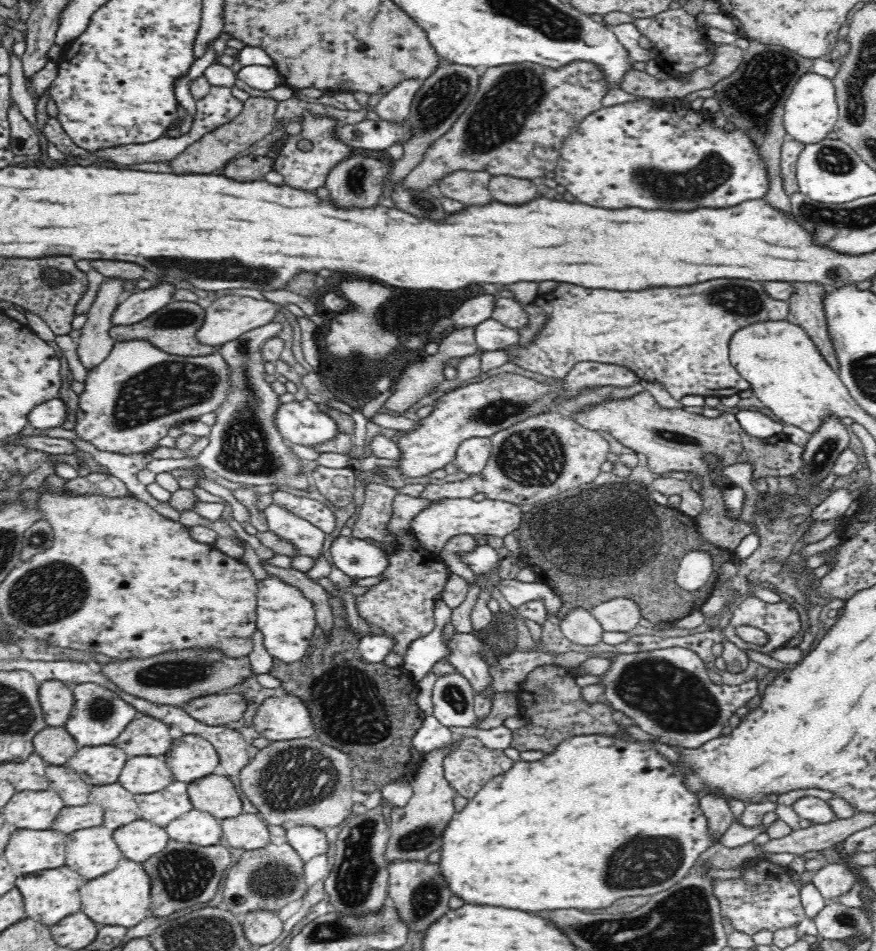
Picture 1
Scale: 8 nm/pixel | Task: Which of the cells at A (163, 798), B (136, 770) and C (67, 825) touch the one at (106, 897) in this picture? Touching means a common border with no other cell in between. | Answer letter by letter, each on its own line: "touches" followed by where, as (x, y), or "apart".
A: apart
B: apart
C: apart

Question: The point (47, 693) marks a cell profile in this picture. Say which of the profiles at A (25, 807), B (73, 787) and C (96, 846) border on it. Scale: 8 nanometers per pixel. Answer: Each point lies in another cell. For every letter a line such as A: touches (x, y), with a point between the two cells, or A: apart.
A: apart
B: apart
C: apart

